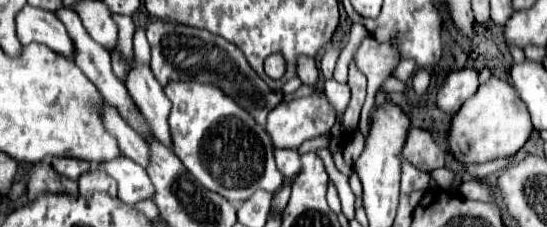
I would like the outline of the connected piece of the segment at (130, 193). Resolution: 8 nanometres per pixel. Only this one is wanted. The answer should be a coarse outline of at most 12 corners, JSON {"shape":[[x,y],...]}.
{"shape":[[127,157],[97,163],[113,177],[123,203],[153,197],[145,169]]}

